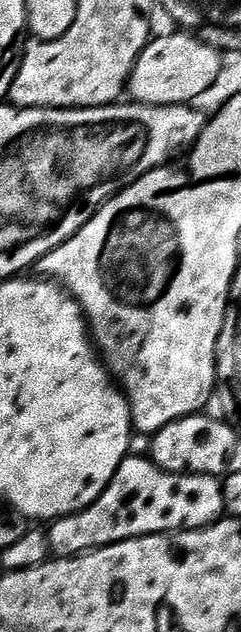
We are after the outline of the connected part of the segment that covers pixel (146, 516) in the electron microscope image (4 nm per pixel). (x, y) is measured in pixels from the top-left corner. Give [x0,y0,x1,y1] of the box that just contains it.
[48,456,224,558]

